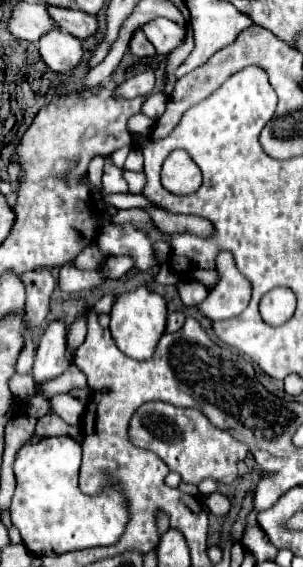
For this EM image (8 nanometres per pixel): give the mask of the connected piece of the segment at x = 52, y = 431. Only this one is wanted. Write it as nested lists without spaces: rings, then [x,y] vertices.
[[[47,414],[47,416],[43,416],[43,418],[37,420],[37,428],[35,428],[31,440],[41,440],[41,438],[49,438],[49,436],[71,436],[71,438],[75,438],[77,442],[83,440],[83,436],[79,434],[77,428],[67,426],[67,424],[65,424],[59,416],[55,416],[55,414]]]

